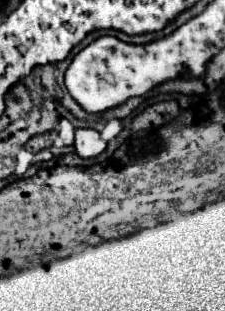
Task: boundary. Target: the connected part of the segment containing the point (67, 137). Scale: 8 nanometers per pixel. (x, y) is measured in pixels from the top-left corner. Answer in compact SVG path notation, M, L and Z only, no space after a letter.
M61 119L61 121L59 121L59 129L57 129L57 131L59 131L59 139L61 139L63 145L73 145L75 127L73 127L67 119Z

